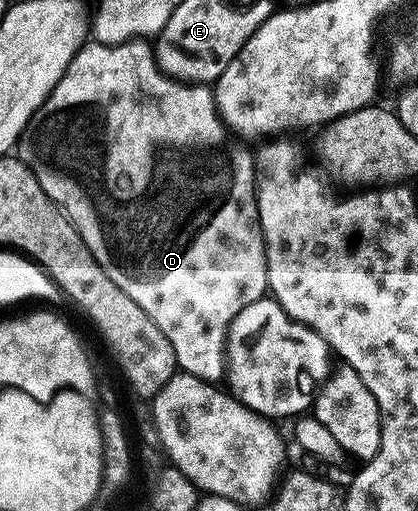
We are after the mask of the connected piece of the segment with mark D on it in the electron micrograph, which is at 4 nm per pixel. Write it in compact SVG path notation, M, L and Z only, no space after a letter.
M127 41L124 43L87 42L74 54L64 77L52 89L52 93L42 103L34 118L22 132L20 158L34 168L34 176L40 181L46 196L61 207L84 241L86 248L106 272L119 281L131 279L138 287L125 288L128 297L156 321L156 329L168 337L168 345L174 350L175 364L185 374L195 375L197 379L214 381L224 371L224 350L226 332L230 322L240 313L240 309L251 307L257 299L267 294L266 245L263 243L262 228L256 225L256 170L254 159L237 142L226 140L227 130L216 116L214 97L206 85L187 85L174 79L167 79L158 70L152 47L146 41Z

